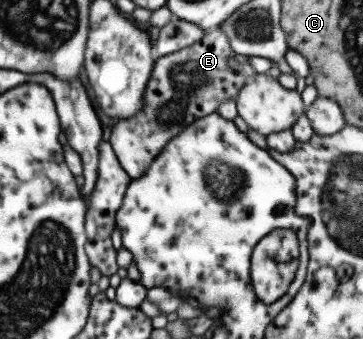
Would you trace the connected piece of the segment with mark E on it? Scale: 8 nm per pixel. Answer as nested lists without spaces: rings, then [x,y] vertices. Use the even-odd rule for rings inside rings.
[[[220,28],[205,32],[191,46],[160,56],[147,81],[140,113],[113,124],[109,144],[123,171],[132,179],[141,178],[171,138],[197,119],[215,113],[223,101],[237,100],[243,85],[257,73],[248,60],[249,56],[234,52]]]

